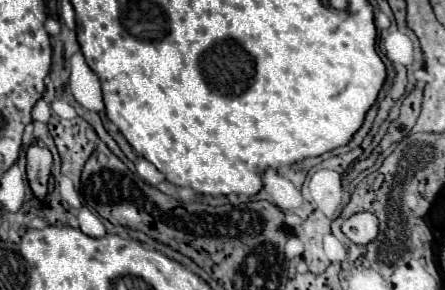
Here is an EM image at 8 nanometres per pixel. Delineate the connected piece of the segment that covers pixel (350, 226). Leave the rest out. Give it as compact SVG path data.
M357 212L343 222L343 234L355 244L367 244L377 236L377 216L371 212Z

